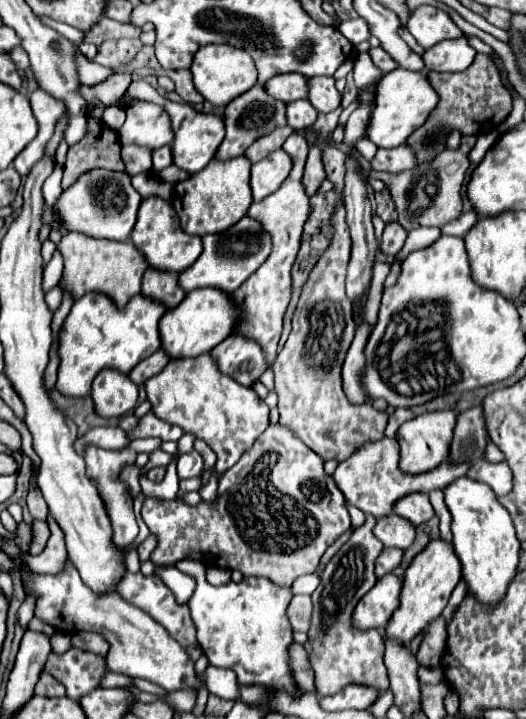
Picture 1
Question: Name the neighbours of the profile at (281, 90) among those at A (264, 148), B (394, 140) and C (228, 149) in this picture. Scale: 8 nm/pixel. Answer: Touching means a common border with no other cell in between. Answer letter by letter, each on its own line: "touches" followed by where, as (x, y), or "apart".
A: apart
B: apart
C: touches (272, 95)

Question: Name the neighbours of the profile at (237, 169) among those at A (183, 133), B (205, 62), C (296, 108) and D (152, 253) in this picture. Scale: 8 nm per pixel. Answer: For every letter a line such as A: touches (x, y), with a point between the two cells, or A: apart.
A: touches (201, 168)
B: apart
C: apart
D: touches (179, 222)

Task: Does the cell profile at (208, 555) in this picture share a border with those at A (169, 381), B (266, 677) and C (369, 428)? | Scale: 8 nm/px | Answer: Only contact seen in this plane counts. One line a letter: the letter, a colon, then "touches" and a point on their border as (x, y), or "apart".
A: touches (245, 452)
B: touches (269, 579)
C: touches (302, 440)

